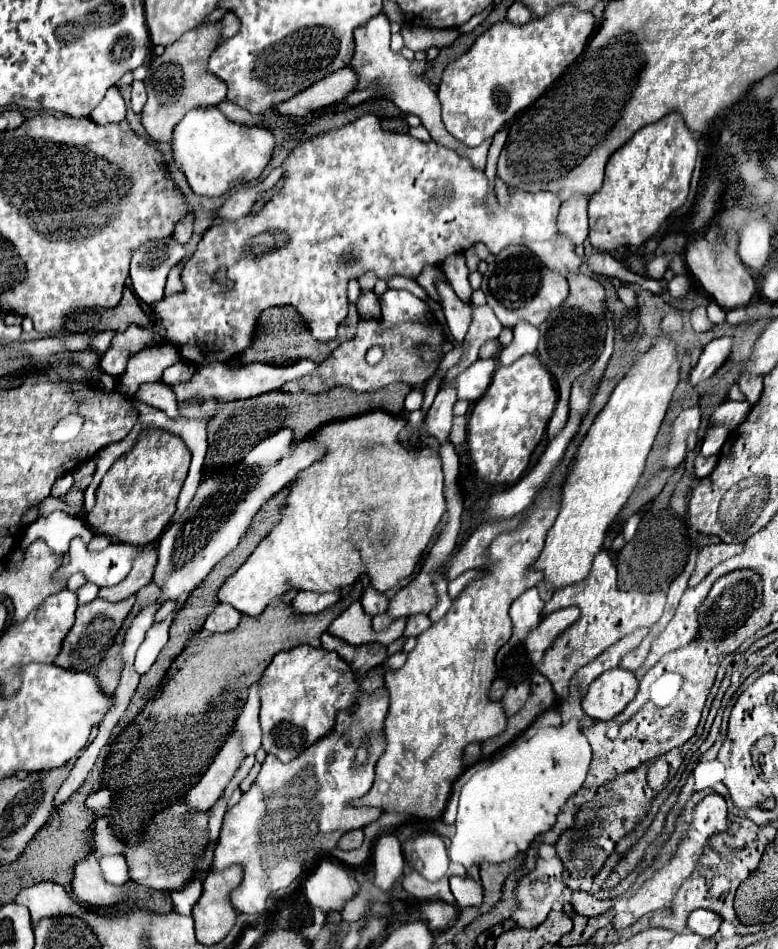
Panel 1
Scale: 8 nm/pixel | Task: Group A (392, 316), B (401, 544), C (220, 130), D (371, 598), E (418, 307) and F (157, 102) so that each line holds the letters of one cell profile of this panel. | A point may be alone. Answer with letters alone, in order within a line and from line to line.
A E
B
C
D
F

